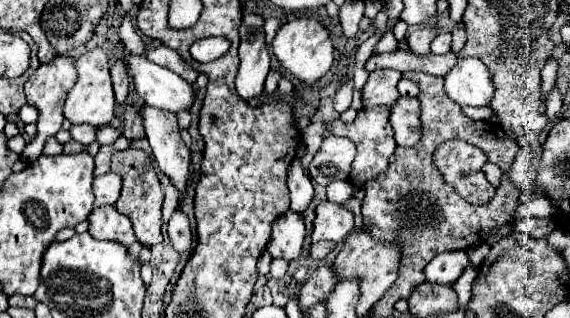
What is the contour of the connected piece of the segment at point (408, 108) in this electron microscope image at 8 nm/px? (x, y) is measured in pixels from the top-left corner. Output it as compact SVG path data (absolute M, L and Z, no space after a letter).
M398 98L398 102L390 110L390 124L392 124L394 140L398 146L414 146L420 138L418 100Z

